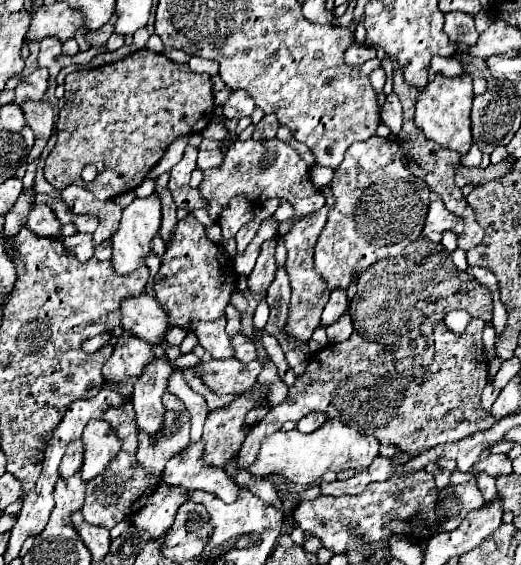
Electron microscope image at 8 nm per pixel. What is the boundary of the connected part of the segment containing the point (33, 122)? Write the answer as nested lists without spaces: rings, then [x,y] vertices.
[[[27,101],[21,105],[23,115],[27,119],[27,125],[35,133],[35,145],[27,157],[27,163],[39,159],[43,147],[47,145],[51,133],[53,133],[53,123],[55,123],[55,113],[53,107],[47,101]]]

